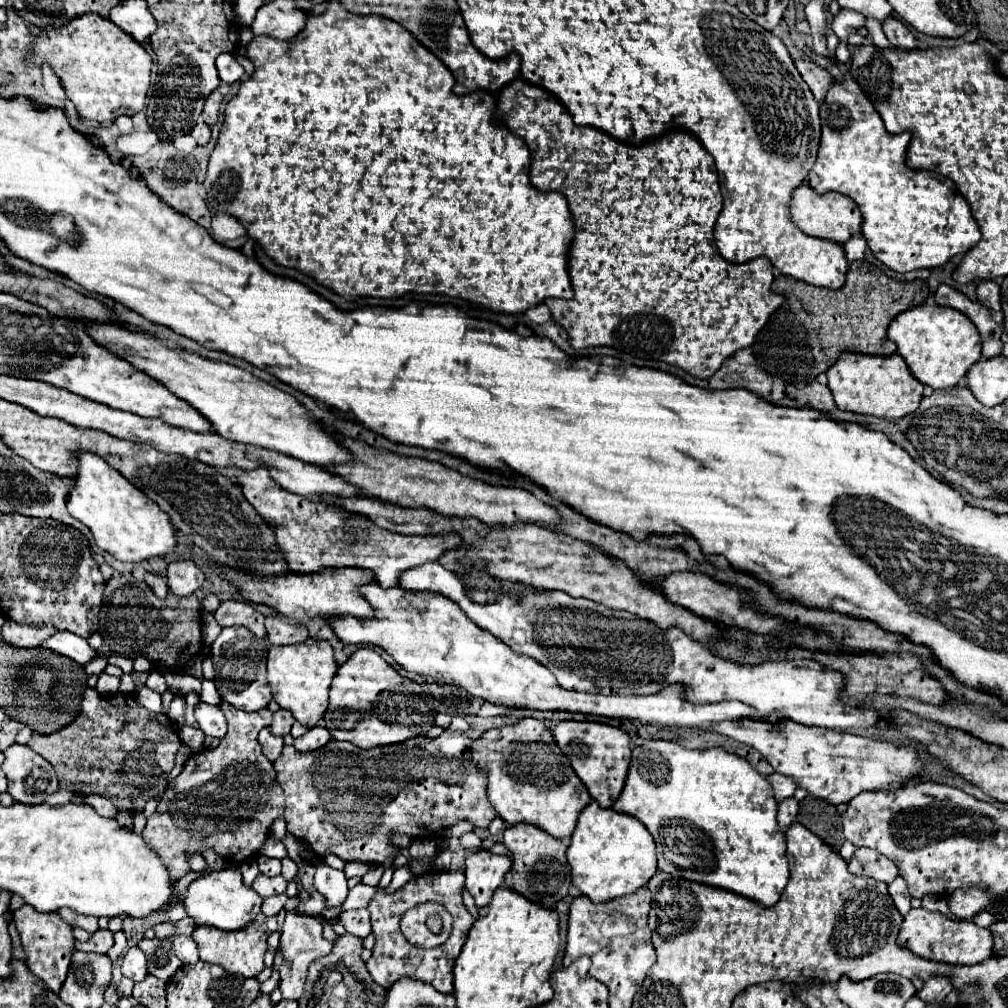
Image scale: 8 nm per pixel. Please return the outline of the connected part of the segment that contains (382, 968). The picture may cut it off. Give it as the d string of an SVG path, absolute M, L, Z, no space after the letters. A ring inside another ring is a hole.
M429 870L427 874L413 876L405 886L401 886L399 890L391 892L391 894L377 890L377 894L373 896L373 900L369 904L369 912L373 918L375 946L373 946L373 956L367 962L367 972L379 986L389 990L401 978L415 978L415 980L431 984L433 988L437 988L443 994L453 992L451 970L465 944L467 934L475 922L463 904L463 882L465 882L465 874L461 870ZM429 900L441 902L451 912L455 924L451 930L451 938L445 944L429 948L429 950L421 950L417 946L411 946L405 940L405 936L399 930L399 920L411 906L417 906L417 904L423 904Z

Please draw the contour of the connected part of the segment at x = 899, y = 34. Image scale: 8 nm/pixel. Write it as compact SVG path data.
M891 18L891 22L883 22L883 32L885 32L887 40L891 42L891 46L897 48L897 50L909 52L909 50L917 50L919 48L917 38L897 18Z

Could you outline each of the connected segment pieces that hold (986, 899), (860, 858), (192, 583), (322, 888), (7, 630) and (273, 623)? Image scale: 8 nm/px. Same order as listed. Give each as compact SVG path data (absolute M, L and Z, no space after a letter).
M955 890L953 894L947 896L947 906L951 914L955 914L961 920L971 920L977 912L981 912L991 900L991 896L985 890Z
M859 848L849 862L849 872L855 876L867 876L877 882L893 882L897 878L895 864L871 848Z
M179 560L167 564L167 586L177 596L189 596L193 594L203 582L203 574L199 566L195 566L191 560Z
M323 860L315 864L315 888L323 894L327 908L337 908L347 898L347 878L345 872L327 866Z
M5 620L3 626L3 640L17 646L17 648L35 648L41 646L47 638L51 638L57 632L53 624L25 624L19 626L11 620Z
M267 616L265 628L267 628L267 640L273 646L287 646L309 640L307 628L303 624L291 624L281 616Z

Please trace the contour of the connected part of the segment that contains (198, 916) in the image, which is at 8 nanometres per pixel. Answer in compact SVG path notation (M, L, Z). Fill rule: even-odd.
M227 868L195 880L187 888L183 906L189 912L189 916L193 916L199 924L209 924L219 930L241 930L243 926L251 924L257 918L261 902L263 898L251 886L243 884L241 872L237 868Z

